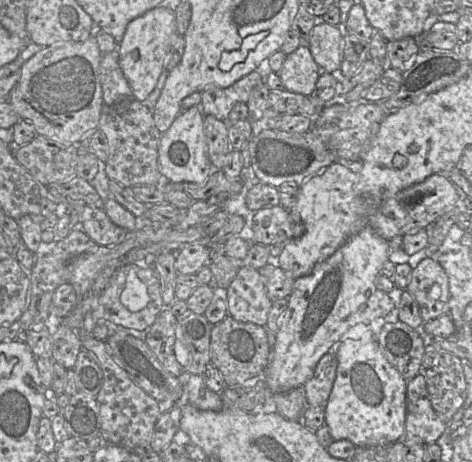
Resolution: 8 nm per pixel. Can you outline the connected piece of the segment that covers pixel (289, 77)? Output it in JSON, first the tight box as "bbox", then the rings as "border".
{"bbox":[277,46,322,96],"border":[[[300,46],[291,54],[277,72],[285,90],[310,96],[322,71],[307,46]]]}

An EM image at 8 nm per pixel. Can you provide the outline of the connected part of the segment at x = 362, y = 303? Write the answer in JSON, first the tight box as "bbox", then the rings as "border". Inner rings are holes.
{"bbox":[263,226,395,394],"border":[[[366,226],[349,238],[330,257],[315,265],[305,276],[295,279],[288,297],[288,307],[281,317],[276,342],[263,379],[272,394],[302,387],[313,376],[320,359],[341,342],[342,336],[358,324],[368,325],[375,318],[385,317],[395,306],[389,295],[376,287],[376,279],[389,255],[389,241]]]}

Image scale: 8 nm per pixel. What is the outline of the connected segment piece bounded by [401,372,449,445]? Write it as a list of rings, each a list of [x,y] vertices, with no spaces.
[[[423,372],[408,380],[405,434],[401,440],[420,440],[424,445],[435,443],[448,424],[432,408]]]

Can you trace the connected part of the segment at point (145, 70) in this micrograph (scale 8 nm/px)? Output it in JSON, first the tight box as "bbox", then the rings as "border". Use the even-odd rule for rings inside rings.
{"bbox":[117,5,178,102],"border":[[[163,5],[145,12],[128,23],[117,51],[120,66],[136,100],[143,102],[156,87],[175,33],[178,32],[174,10]]]}

